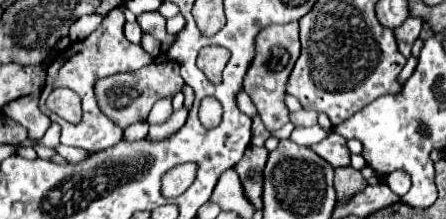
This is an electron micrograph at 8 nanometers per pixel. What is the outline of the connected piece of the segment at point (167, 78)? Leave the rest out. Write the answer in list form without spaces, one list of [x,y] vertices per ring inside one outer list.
[[[167,59],[161,63],[151,63],[139,71],[131,71],[131,73],[119,73],[119,75],[111,75],[105,79],[99,79],[95,83],[95,97],[97,103],[101,107],[105,107],[105,115],[115,121],[115,125],[119,125],[121,129],[127,129],[133,123],[139,121],[147,121],[147,115],[151,111],[151,107],[163,99],[163,97],[175,97],[185,81],[181,77],[181,65]]]

